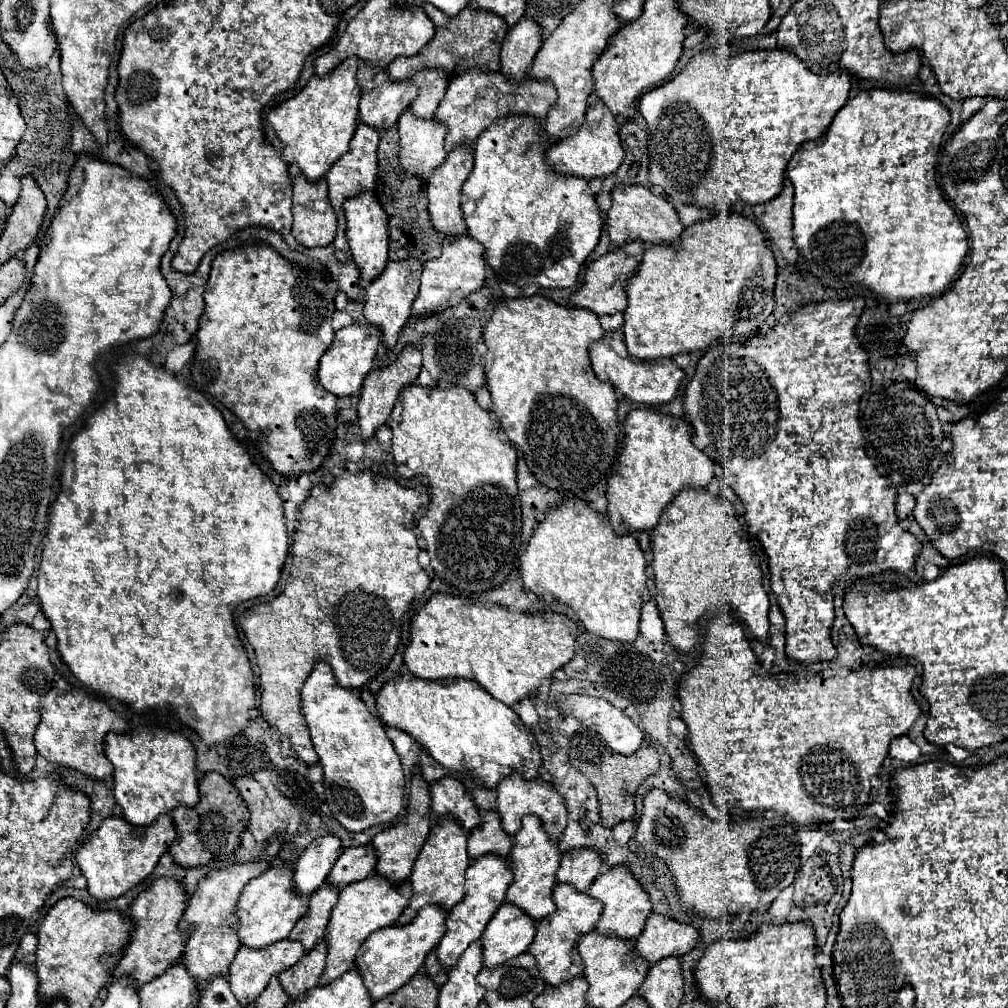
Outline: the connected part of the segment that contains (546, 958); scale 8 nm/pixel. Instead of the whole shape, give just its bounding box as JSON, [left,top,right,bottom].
[528,884,602,986]

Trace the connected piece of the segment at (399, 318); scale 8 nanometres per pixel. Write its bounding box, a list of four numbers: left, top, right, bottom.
[364,258,422,350]

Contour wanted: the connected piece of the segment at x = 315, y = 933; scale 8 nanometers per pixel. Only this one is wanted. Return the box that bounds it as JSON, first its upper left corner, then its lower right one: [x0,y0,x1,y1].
[288,884,338,952]

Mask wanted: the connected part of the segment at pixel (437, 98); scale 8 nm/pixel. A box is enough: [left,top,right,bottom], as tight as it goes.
[410,70,448,120]

